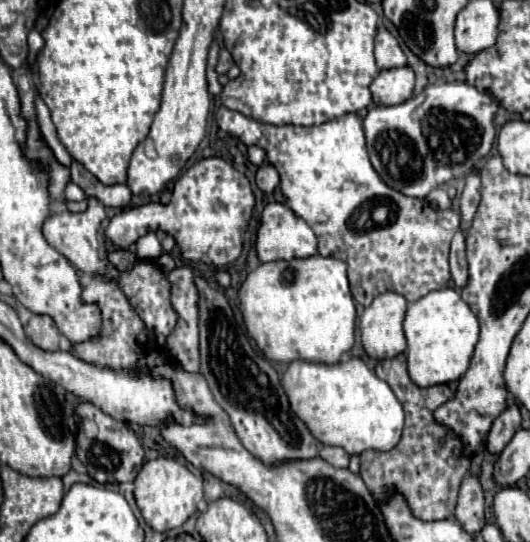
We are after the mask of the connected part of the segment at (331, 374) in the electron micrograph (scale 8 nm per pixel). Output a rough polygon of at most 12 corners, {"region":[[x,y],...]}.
{"region":[[358,357],[292,361],[290,409],[324,445],[390,451],[400,401]]}

